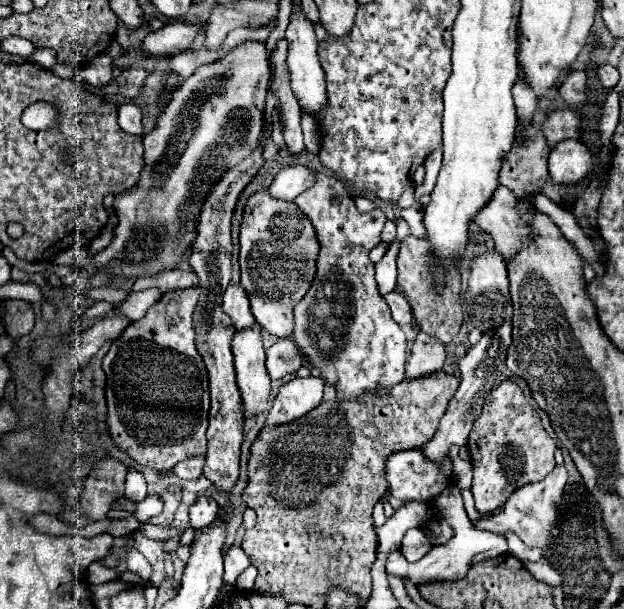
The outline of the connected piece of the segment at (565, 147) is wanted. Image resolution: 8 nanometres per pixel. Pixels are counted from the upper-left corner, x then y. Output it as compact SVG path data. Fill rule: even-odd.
M562 140L550 150L548 172L556 184L578 184L592 170L592 152L578 140Z

